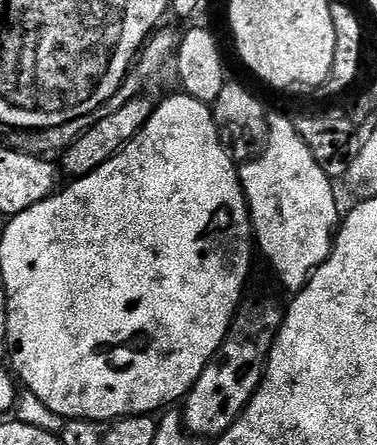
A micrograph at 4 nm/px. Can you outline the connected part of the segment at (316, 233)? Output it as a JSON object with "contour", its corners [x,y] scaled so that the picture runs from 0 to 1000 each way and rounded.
{"contour":[[[719,249],[714,265],[706,335],[639,371],[642,434],[653,440],[653,463],[663,472],[663,510],[682,564],[684,557],[695,564],[698,580],[716,591],[740,634],[769,661],[785,661],[822,631],[825,616],[875,578],[891,506],[902,494],[897,449],[886,443],[891,413],[870,391],[859,391],[859,382],[849,382],[849,364],[828,355],[828,337],[806,328],[806,310],[785,301],[785,283],[767,258],[759,263],[748,252]]]}

